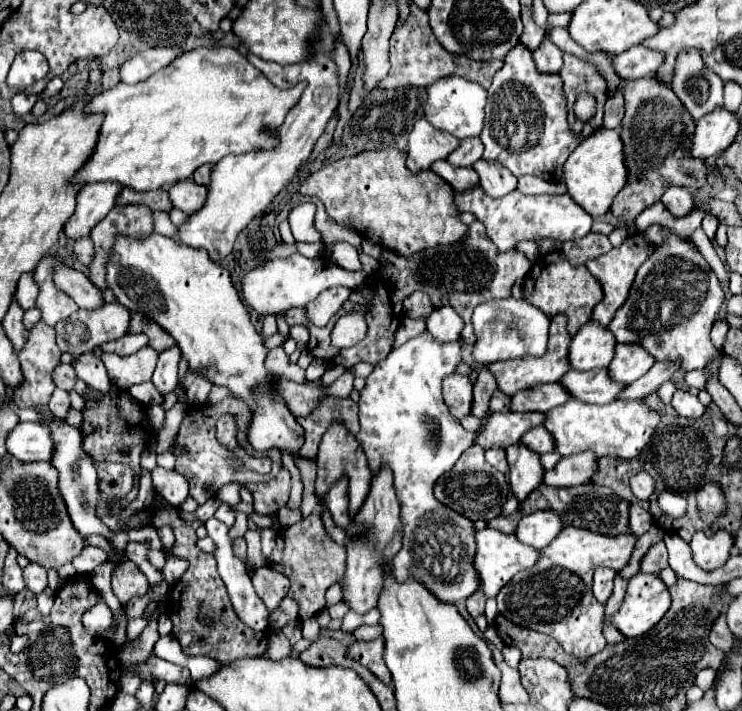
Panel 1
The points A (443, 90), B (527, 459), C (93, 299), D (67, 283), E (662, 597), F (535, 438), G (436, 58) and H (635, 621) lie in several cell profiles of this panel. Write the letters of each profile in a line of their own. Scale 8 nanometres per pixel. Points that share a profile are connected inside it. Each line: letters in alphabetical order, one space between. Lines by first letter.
A
B
C D
E H
F
G

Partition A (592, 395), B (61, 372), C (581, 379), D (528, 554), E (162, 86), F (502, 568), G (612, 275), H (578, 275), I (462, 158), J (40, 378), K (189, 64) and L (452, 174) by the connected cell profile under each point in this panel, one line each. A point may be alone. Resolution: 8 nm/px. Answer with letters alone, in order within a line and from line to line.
A C
B
D F
E K
G
H
I
J
L

